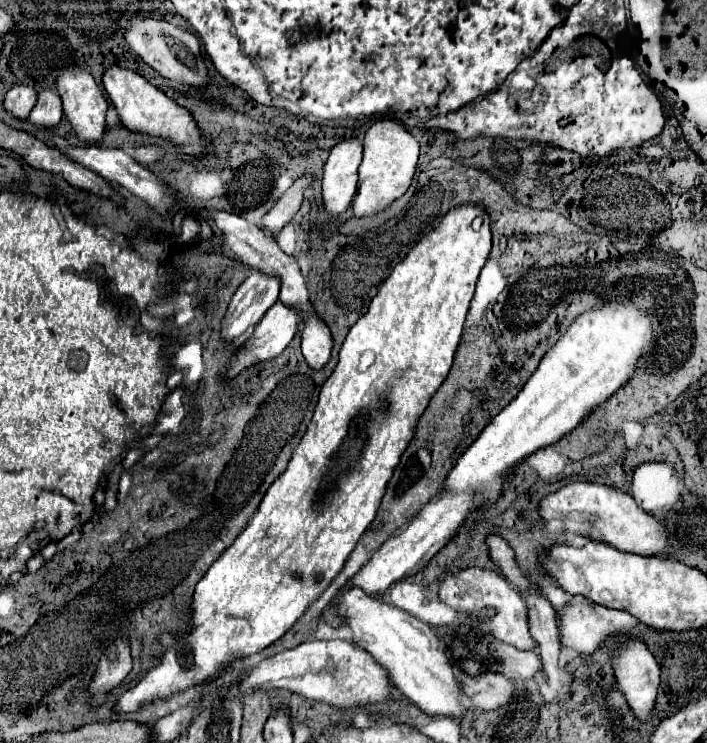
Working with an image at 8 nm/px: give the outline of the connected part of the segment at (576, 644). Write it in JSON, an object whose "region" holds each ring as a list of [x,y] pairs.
{"region":[[[582,595],[572,597],[572,601],[568,601],[562,609],[558,609],[556,615],[560,619],[560,643],[576,649],[582,655],[592,655],[608,639],[614,639],[618,635],[620,637],[630,635],[630,629],[634,629],[640,623],[640,621],[636,621],[636,617],[632,617],[624,611],[616,611],[616,609],[596,605]]]}

